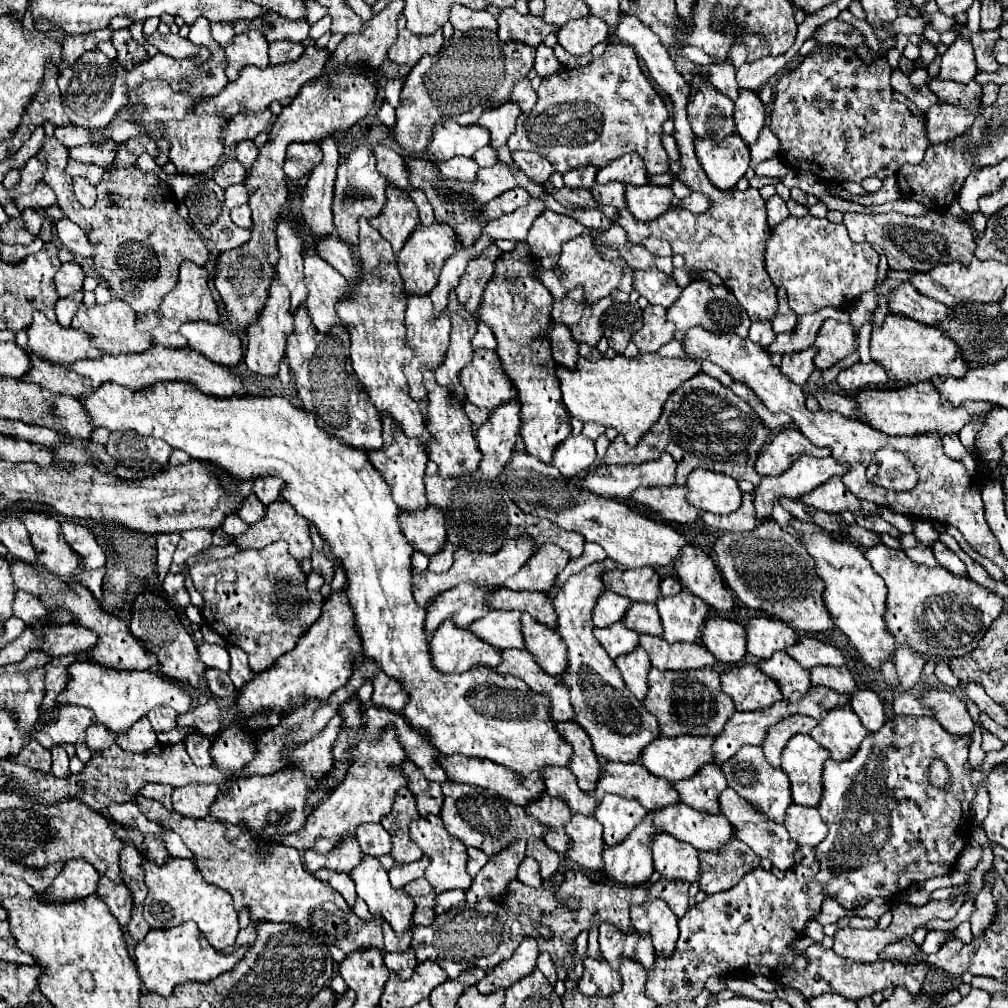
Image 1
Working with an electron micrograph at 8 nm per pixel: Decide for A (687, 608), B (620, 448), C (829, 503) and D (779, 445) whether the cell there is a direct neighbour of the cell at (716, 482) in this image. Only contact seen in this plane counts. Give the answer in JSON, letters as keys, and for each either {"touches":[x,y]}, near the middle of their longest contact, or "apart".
{"A":"apart","B":{"touches":[713,471]},"C":"apart","D":"apart"}

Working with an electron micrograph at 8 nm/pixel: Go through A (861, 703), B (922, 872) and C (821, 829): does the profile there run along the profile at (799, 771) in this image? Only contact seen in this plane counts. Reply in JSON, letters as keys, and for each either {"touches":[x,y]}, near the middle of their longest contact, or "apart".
{"A":"apart","B":{"touches":[821,782]},"C":{"touches":[805,805]}}

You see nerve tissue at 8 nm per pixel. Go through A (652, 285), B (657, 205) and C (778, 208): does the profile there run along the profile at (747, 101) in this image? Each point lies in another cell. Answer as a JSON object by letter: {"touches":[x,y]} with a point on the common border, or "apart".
{"A":"apart","B":"apart","C":"apart"}

